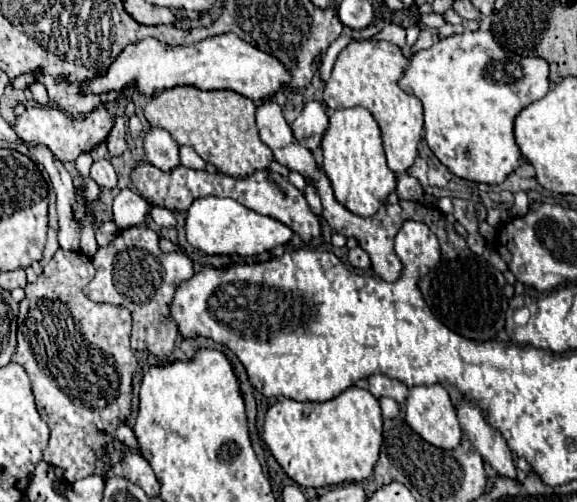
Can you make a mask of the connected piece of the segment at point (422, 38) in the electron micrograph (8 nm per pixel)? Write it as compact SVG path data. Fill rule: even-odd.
M421 30L421 34L419 34L419 38L417 38L417 42L411 46L411 50L409 50L409 56L413 56L415 52L419 52L419 50L425 50L425 48L429 48L433 44L433 36L427 32L427 30Z

